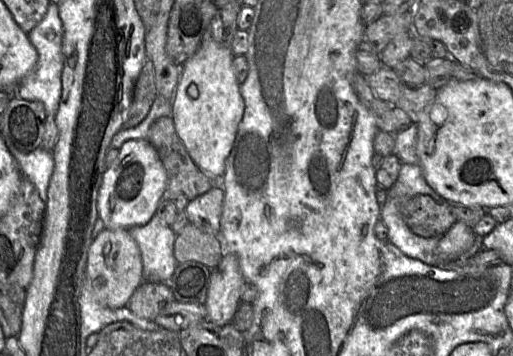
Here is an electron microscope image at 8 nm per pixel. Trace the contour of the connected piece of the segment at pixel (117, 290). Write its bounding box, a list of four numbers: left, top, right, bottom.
[86,228,143,308]

